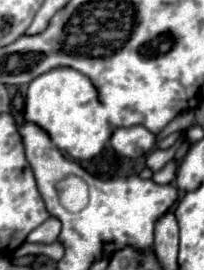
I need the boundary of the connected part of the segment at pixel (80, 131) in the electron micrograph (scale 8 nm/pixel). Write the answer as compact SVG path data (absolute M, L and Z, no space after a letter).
M56 67L28 85L24 117L40 125L52 137L54 145L76 161L96 157L112 135L112 127L98 99L98 89L86 75L70 67Z

